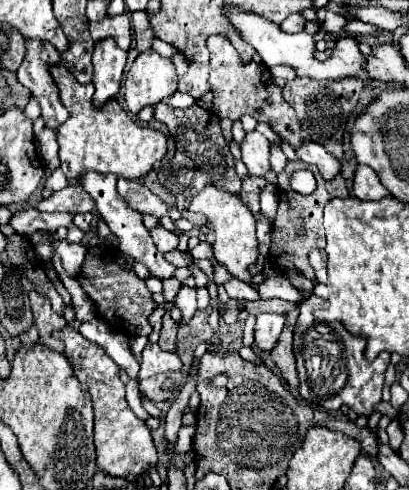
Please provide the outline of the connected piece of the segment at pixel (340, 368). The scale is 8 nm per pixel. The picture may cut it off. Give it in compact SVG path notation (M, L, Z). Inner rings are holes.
M316 295L300 303L300 315L294 327L294 355L296 355L296 369L298 369L298 379L300 379L298 391L302 399L316 403L324 409L338 411L342 405L346 405L358 415L370 417L376 405L382 401L384 371L390 363L390 353L384 351L374 361L366 361L364 359L364 347L366 347L364 337L348 335L348 331L338 321L328 323L328 321L316 319L314 311L320 311L326 307L328 307L328 301ZM340 379L344 379L342 385L338 385Z

